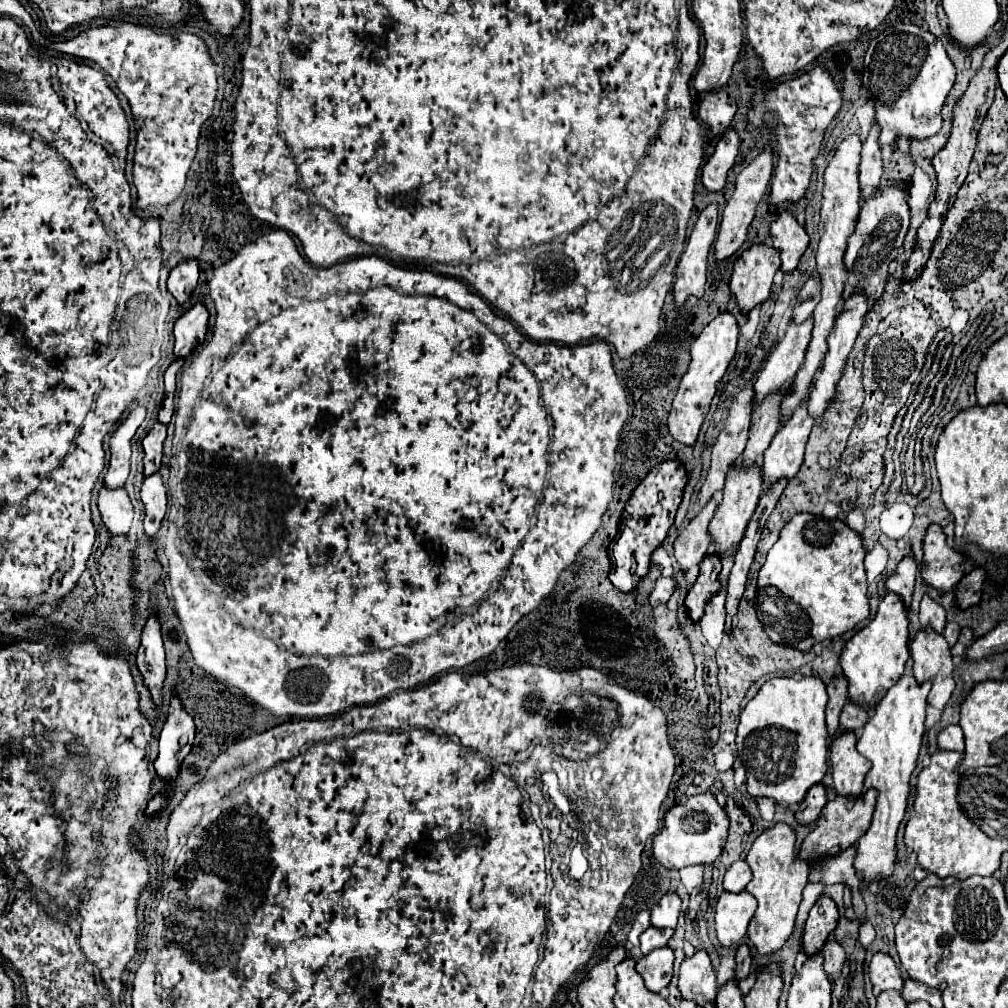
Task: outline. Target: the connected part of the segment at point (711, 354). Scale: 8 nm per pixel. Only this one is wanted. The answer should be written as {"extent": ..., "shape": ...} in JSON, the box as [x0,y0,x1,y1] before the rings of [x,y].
{"extent":[667,313,739,445],"shape":[[[721,313],[717,315],[705,329],[703,333],[695,339],[695,343],[691,345],[691,363],[687,373],[683,375],[679,389],[673,397],[673,405],[669,411],[669,419],[667,419],[667,427],[669,433],[675,441],[683,443],[683,445],[695,445],[697,441],[697,433],[701,429],[701,423],[709,411],[709,403],[717,391],[717,383],[721,381],[721,377],[725,375],[725,369],[729,367],[735,349],[737,349],[737,337],[739,337],[739,327],[737,321],[731,313]]]}

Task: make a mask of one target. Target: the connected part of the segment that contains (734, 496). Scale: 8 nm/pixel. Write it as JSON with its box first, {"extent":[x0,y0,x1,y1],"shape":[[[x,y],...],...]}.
{"extent":[709,463,763,557],"shape":[[[733,463],[729,467],[729,473],[727,473],[727,481],[725,481],[725,489],[723,489],[723,501],[721,505],[717,507],[711,523],[709,523],[709,533],[713,537],[713,545],[715,545],[715,553],[725,557],[727,551],[737,545],[741,541],[741,535],[757,507],[757,501],[763,493],[763,483],[761,483],[761,463],[751,463],[751,465],[745,465],[745,463]]]}

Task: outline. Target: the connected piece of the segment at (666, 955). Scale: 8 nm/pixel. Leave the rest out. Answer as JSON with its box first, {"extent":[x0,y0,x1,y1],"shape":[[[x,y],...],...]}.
{"extent":[635,947,673,993],"shape":[[[661,947],[651,951],[649,955],[643,955],[635,969],[641,973],[641,977],[645,979],[647,989],[659,993],[663,987],[669,985],[671,977],[673,977],[673,951],[669,947]]]}

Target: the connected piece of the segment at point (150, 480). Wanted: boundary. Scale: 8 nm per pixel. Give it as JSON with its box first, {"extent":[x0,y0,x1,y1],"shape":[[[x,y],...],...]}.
{"extent":[141,473,167,535],"shape":[[[153,473],[145,477],[141,485],[141,501],[145,505],[145,531],[149,535],[155,535],[157,529],[161,527],[167,509],[167,497],[165,497],[165,485],[161,473]]]}

